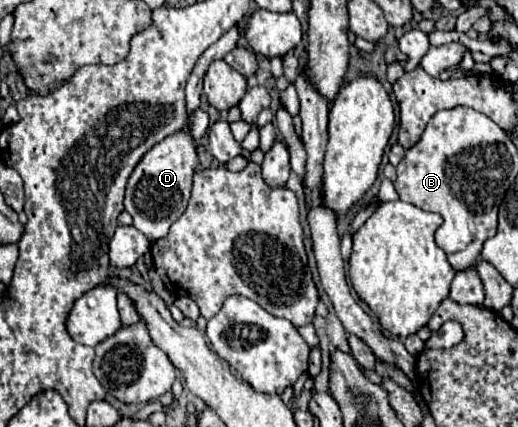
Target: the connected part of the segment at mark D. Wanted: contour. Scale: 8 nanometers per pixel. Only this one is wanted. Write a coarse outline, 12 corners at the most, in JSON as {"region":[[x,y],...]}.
{"region":[[190,125],[132,171],[124,207],[150,241],[186,211],[200,159]]}

